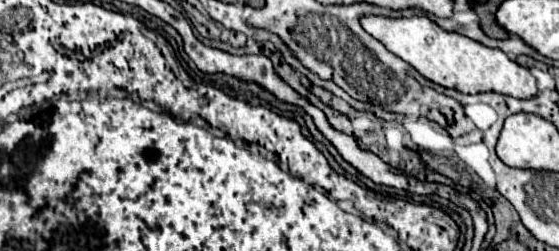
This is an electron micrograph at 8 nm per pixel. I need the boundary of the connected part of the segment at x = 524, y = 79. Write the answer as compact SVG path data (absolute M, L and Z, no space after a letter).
M365 16L361 18L361 26L387 50L413 66L423 78L439 84L443 88L453 88L461 94L479 94L479 92L497 92L505 96L513 96L519 100L533 98L537 94L535 78L529 68L523 68L509 60L501 50L487 48L479 42L469 40L457 32L445 32L427 16L411 16L411 18L383 18L383 16Z

